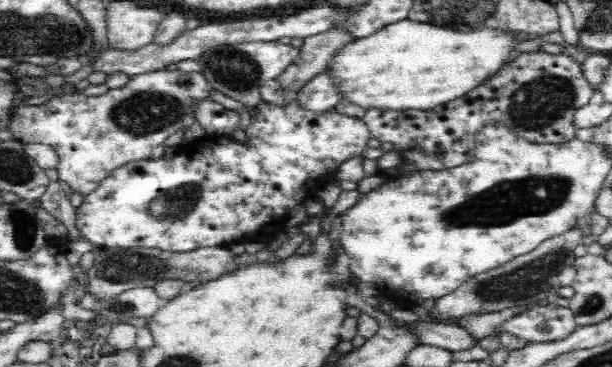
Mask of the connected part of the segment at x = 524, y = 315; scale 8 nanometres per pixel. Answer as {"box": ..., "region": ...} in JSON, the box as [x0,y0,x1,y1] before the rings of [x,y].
{"box":[494,303,578,342],"region":[[[542,303],[521,309],[513,318],[494,328],[494,334],[509,333],[531,342],[555,342],[569,336],[578,324],[569,307]]]}

